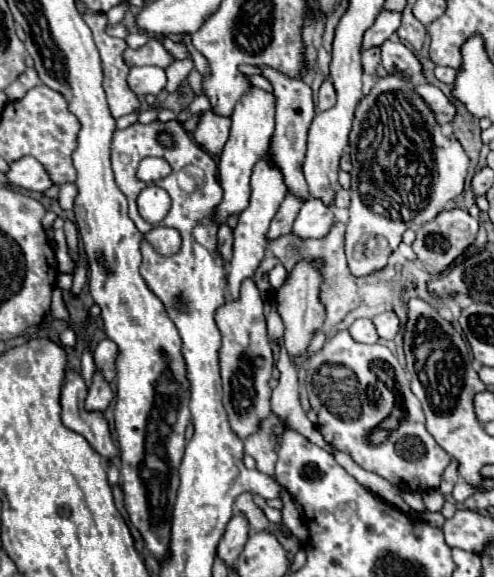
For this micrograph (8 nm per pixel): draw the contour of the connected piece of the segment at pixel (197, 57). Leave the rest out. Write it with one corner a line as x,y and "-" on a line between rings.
185,34
183,36
183,40
185,40
187,44
188,50
191,52
192,59
194,61
195,69
201,74
209,74
209,64
207,60
205,60
204,56
198,52
192,44
191,35

